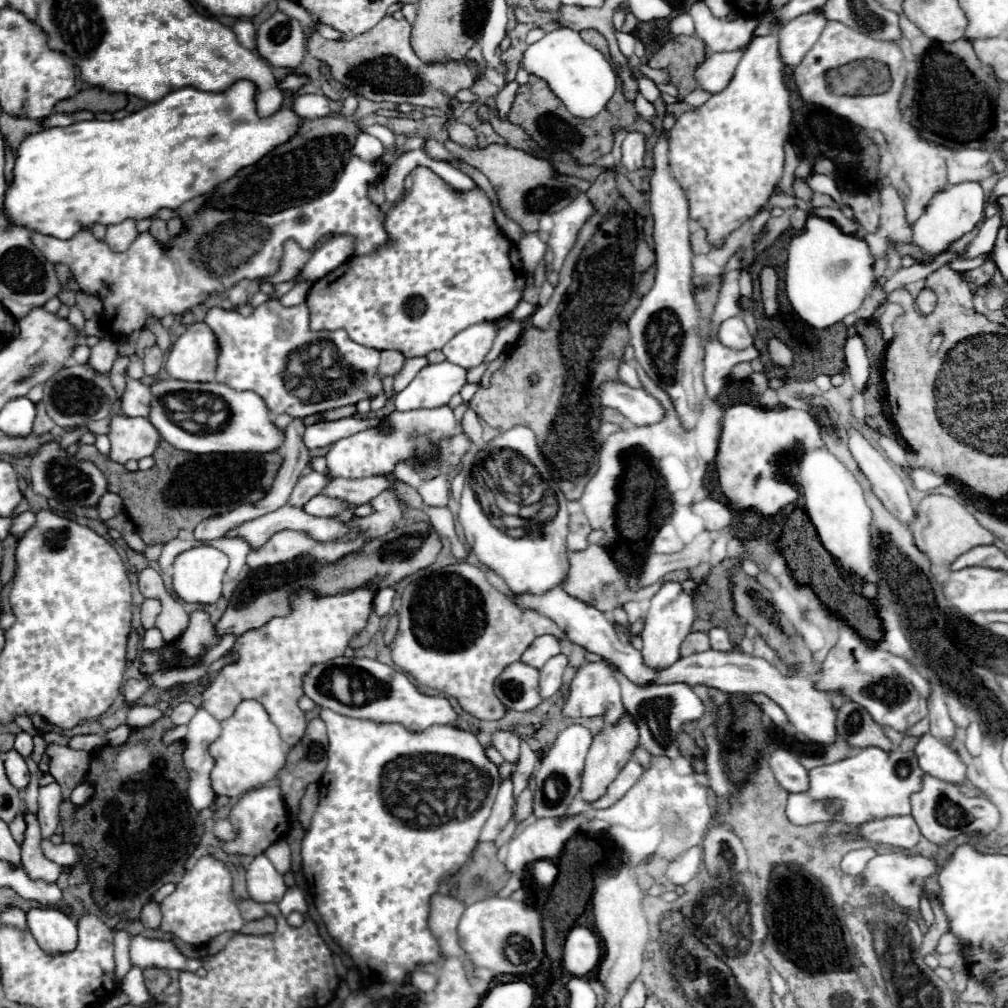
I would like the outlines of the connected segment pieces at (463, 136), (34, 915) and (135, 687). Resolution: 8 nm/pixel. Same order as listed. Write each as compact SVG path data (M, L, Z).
M450 118L450 126L448 126L448 134L450 140L454 140L456 144L464 146L464 148L476 148L476 136L474 130L470 126L464 126L460 122L454 122L454 118Z
M30 908L26 912L28 928L36 942L50 954L70 952L76 946L76 922L58 908Z
M138 678L138 680L128 680L124 684L124 702L126 706L132 706L134 702L138 702L142 698L142 694L152 686L152 682L148 678Z

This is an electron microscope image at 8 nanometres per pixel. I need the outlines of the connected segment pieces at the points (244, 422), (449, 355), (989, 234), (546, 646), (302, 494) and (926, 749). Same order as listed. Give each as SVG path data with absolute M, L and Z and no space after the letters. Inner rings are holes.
M154 380L150 384L152 390L152 404L150 404L150 422L156 426L160 436L172 444L178 450L194 452L194 454L210 454L210 452L272 452L278 448L278 444L284 440L282 430L276 428L272 422L272 414L268 412L264 400L254 394L254 392L238 392L228 388L226 384L220 382L210 382L210 384L192 384L192 382L182 382L182 380ZM170 390L194 390L194 392L210 392L218 398L224 400L226 410L228 410L228 420L216 430L216 432L204 432L204 434L192 434L176 426L164 412L164 406L160 398L168 394Z
M484 322L484 324L470 326L464 332L456 334L442 348L442 354L452 364L458 364L462 368L474 368L482 364L482 360L490 352L496 334L498 334L496 322Z
M998 208L996 216L984 220L984 224L982 224L978 236L970 242L970 246L966 248L964 254L970 256L970 258L976 258L976 256L986 254L986 252L994 246L994 242L996 242L996 234L998 234L998 228L1000 228L1000 226L1002 226L1002 210Z
M538 636L522 654L522 662L532 668L542 668L552 656L560 654L560 644L556 636Z
M312 470L310 474L302 476L302 478L298 480L298 484L294 486L292 496L290 496L290 504L302 508L312 496L320 494L324 486L326 486L326 476L324 476L324 474L318 474L318 472Z
M922 734L914 752L918 756L920 768L926 774L932 774L946 782L960 784L962 792L968 796L976 796L976 792L980 792L966 780L966 766L962 764L958 754L952 748L948 748L942 740L934 738L932 734Z

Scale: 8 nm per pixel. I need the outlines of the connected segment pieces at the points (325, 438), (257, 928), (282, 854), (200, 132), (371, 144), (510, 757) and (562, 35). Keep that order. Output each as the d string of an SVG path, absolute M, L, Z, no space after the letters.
M342 418L334 422L316 422L310 424L304 432L304 444L308 448L320 448L320 446L330 446L340 438L352 436L354 432L360 432L368 426L376 426L378 418L372 420L358 420L358 418Z
M266 916L262 920L254 920L254 922L246 922L244 928L240 930L242 934L272 934L276 930L276 922L274 918Z
M284 840L274 842L264 854L272 860L272 864L278 868L278 872L282 872L282 874L290 872L290 848Z
M286 76L280 82L284 90L284 108L268 118L258 118L254 106L256 86L248 80L232 84L226 92L202 92L196 88L180 88L166 94L162 100L122 118L122 120L92 120L74 122L66 128L46 128L26 136L16 148L12 180L6 184L2 212L10 224L48 234L54 238L72 238L82 228L94 224L112 226L126 218L154 218L160 208L178 208L184 202L208 194L220 182L226 182L238 170L256 164L266 152L290 140L296 134L300 118L292 112L292 92L306 80L302 76Z
M358 134L352 152L354 152L354 156L358 156L362 160L374 162L380 158L380 146L382 146L382 142L378 138L374 138L370 134Z
M500 730L492 736L492 742L494 742L494 748L504 756L506 762L518 762L520 758L520 738L514 736L514 732L508 732L508 730Z
M556 28L548 32L542 40L528 46L522 58L522 66L548 82L550 90L562 100L570 114L578 118L592 118L596 116L612 98L616 90L616 72L612 70L610 62L590 44L586 44L580 32L572 28Z

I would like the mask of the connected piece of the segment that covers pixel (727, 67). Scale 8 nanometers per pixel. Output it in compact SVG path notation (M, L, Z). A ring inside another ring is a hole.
M740 48L740 50L734 50L734 52L712 52L712 54L706 54L704 62L694 68L696 84L702 90L710 92L710 94L722 92L728 86L728 82L732 80L736 64L742 58L744 50L746 48Z

